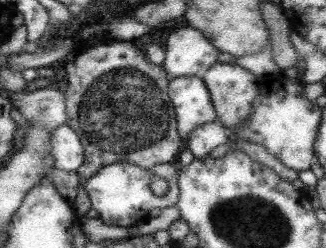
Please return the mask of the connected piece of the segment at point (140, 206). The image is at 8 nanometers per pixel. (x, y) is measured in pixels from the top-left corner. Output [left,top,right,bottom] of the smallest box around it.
[83,162,179,226]

